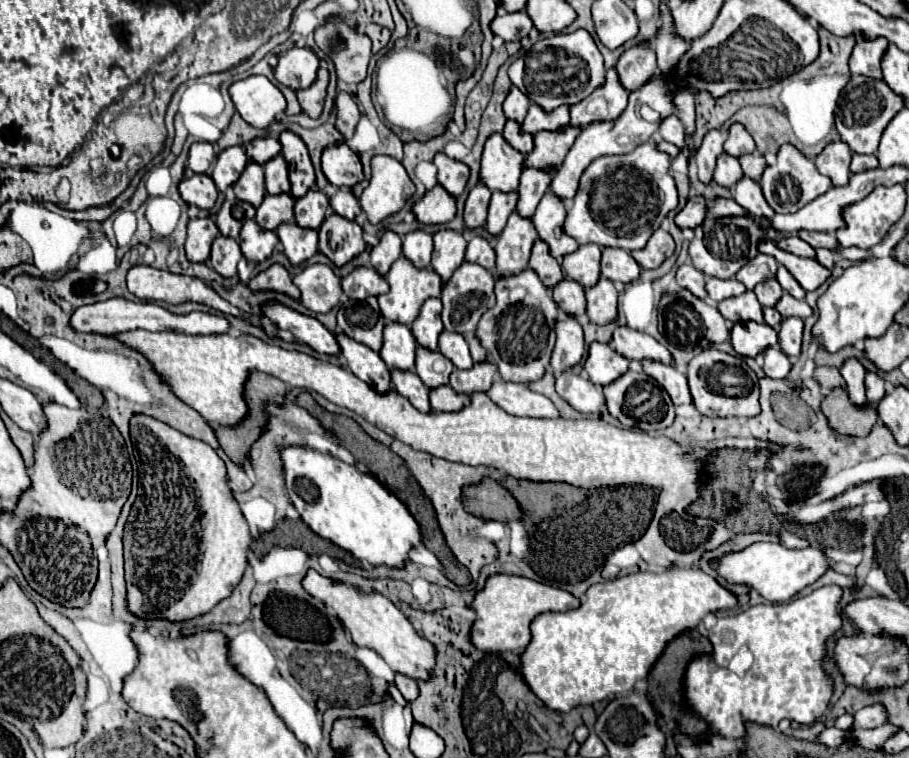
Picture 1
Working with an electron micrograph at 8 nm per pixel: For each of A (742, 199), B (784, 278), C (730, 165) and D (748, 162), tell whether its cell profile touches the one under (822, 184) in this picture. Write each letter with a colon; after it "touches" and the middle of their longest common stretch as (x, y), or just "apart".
A: touches (766, 199)
B: apart
C: apart
D: touches (763, 170)

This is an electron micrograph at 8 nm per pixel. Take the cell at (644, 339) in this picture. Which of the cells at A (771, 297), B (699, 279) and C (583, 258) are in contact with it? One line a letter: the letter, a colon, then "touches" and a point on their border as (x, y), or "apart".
A: apart
B: apart
C: apart

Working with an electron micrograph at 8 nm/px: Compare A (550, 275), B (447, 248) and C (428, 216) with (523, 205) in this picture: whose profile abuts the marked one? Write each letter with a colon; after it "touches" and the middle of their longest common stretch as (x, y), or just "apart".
A: apart
B: apart
C: apart

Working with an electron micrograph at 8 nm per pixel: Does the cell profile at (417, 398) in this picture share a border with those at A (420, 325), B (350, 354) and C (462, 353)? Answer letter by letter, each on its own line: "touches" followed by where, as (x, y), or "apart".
A: apart
B: touches (390, 378)
C: apart

